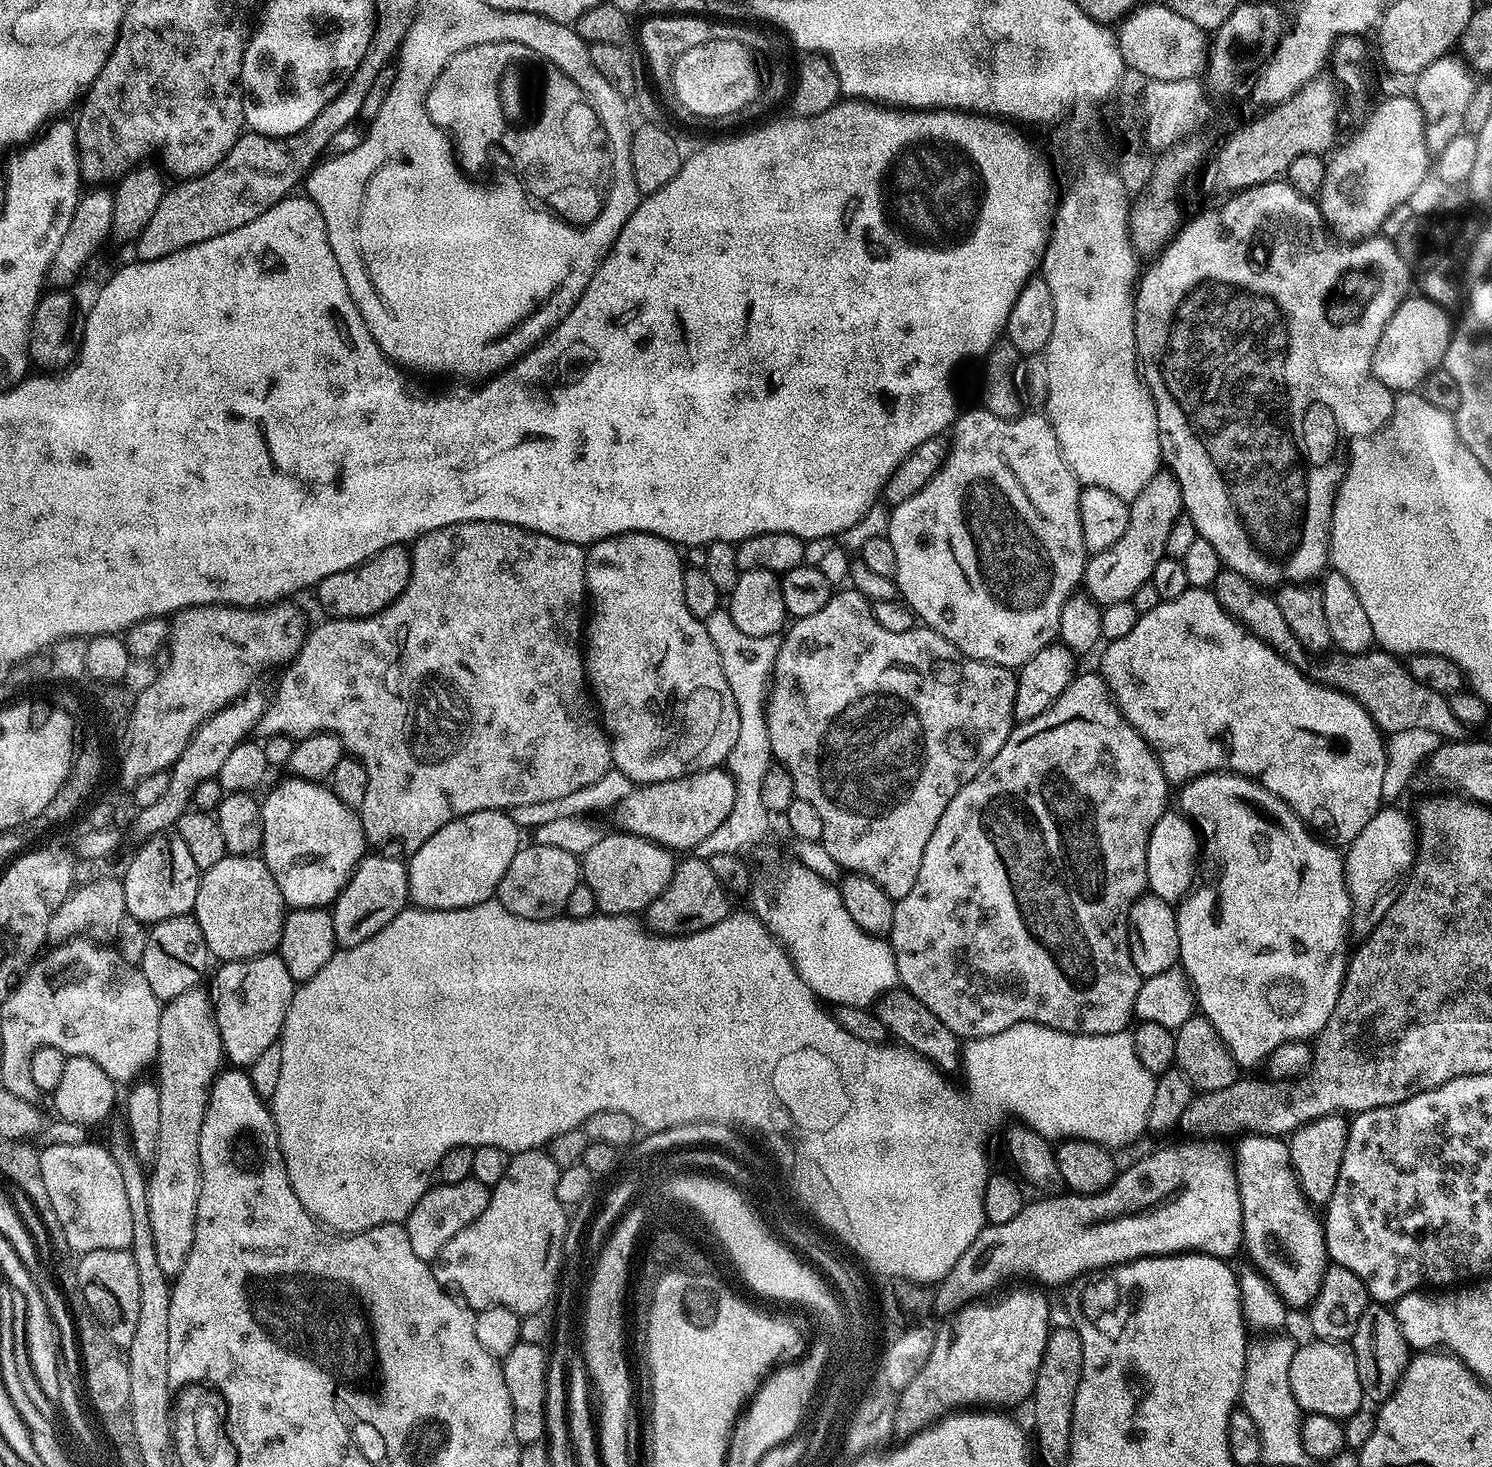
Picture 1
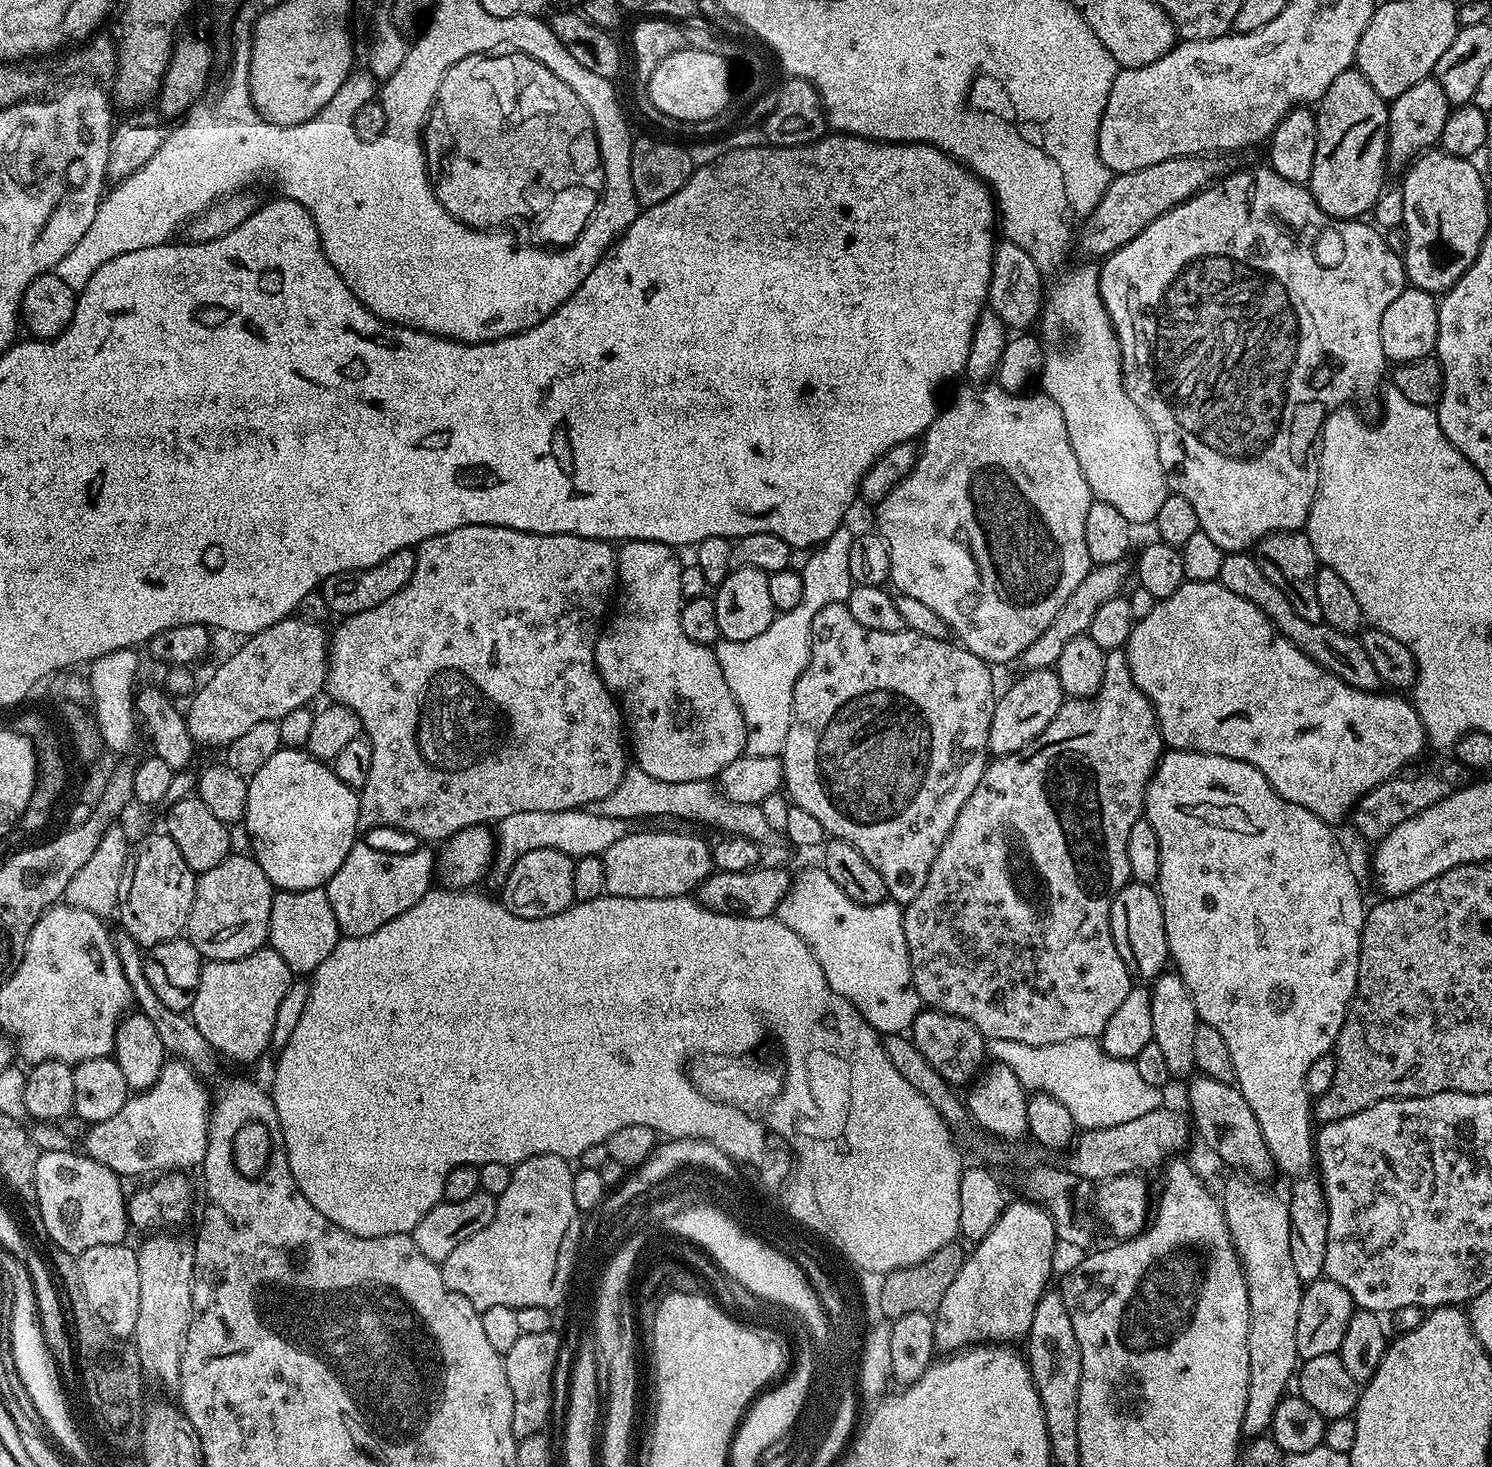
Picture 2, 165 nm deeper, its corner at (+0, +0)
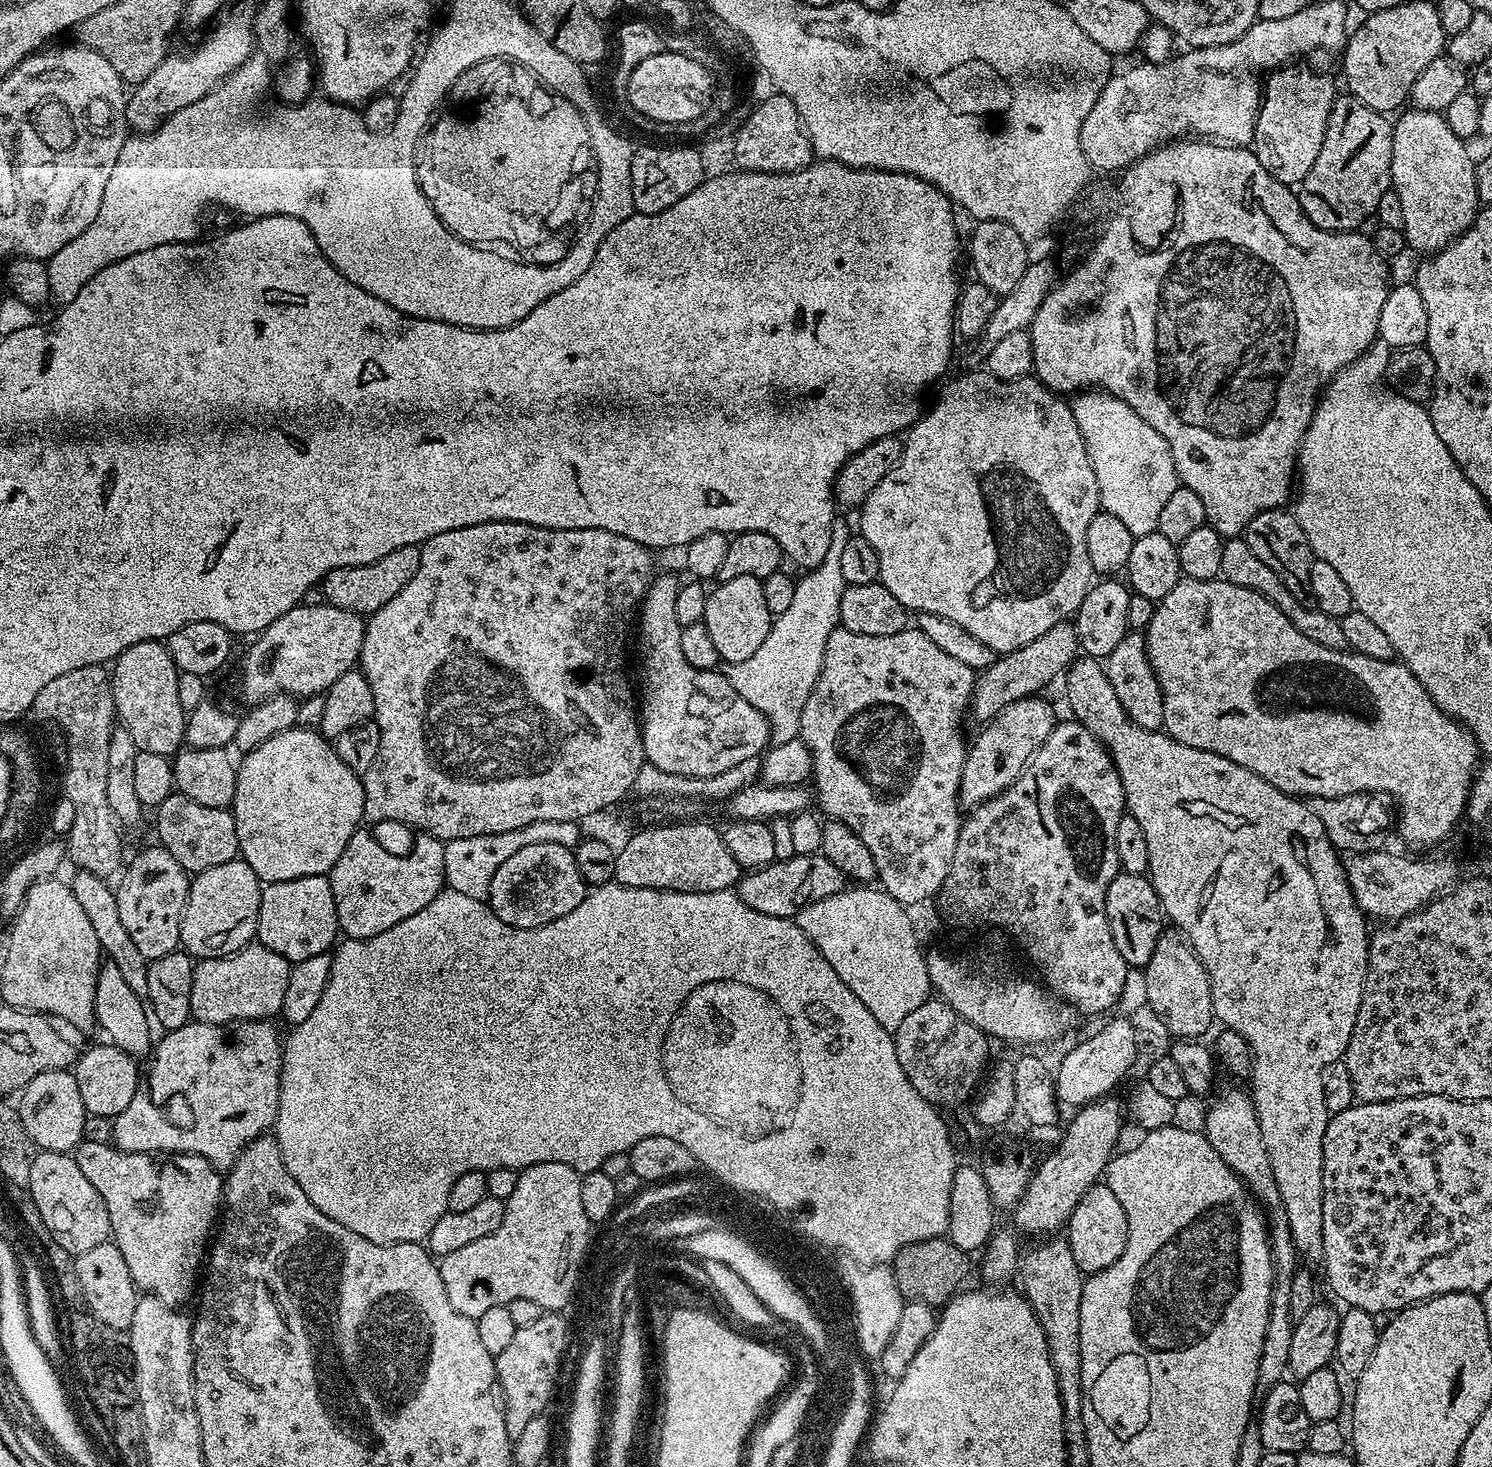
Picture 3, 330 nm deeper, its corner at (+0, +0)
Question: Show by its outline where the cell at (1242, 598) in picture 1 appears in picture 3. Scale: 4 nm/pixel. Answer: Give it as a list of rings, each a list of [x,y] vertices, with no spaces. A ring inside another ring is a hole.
[[[1225,539],[1222,546],[1220,576],[1234,586],[1242,586],[1246,590],[1254,590],[1258,594],[1262,594],[1270,603],[1278,606],[1278,610],[1282,610],[1282,614],[1286,614],[1286,618],[1290,618],[1292,625],[1302,634],[1306,634],[1306,638],[1310,638],[1310,642],[1318,642],[1318,646],[1329,648],[1335,652],[1343,652],[1348,648],[1346,634],[1342,630],[1339,619],[1326,614],[1318,607],[1299,604],[1294,598],[1294,594],[1290,594],[1290,590],[1286,590],[1286,586],[1282,586],[1278,574],[1274,574],[1274,570],[1270,570],[1270,566],[1266,566],[1266,562],[1258,559],[1258,554],[1254,554],[1254,550],[1250,550],[1250,546],[1246,546],[1244,539]]]

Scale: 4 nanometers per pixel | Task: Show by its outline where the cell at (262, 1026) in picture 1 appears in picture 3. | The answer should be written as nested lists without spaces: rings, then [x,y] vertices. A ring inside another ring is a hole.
[[[259,942],[249,944],[232,956],[199,961],[192,969],[192,1020],[201,1024],[232,1026],[237,1022],[279,1017],[282,998],[286,998],[291,969],[289,960],[274,954],[274,950]]]

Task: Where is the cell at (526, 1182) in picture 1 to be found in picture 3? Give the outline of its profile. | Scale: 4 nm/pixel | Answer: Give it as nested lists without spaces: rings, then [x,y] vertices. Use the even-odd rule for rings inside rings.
[[[531,1164],[520,1172],[518,1186],[514,1186],[514,1194],[510,1194],[504,1205],[502,1226],[498,1226],[494,1234],[478,1238],[478,1242],[470,1242],[470,1246],[462,1246],[462,1250],[454,1250],[454,1254],[439,1261],[450,1306],[454,1306],[458,1314],[475,1318],[486,1314],[490,1306],[508,1305],[518,1298],[530,1298],[530,1302],[538,1302],[538,1306],[546,1310],[563,1309],[570,1286],[566,1286],[566,1266],[560,1266],[562,1270],[558,1274],[556,1260],[568,1252],[568,1206],[582,1204],[580,1177],[581,1173],[565,1164]]]

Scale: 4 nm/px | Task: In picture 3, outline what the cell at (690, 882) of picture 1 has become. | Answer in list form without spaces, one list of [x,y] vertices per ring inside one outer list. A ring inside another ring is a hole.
[[[823,854],[814,856],[795,855],[788,860],[777,860],[774,864],[767,864],[765,868],[757,868],[741,875],[738,881],[738,895],[743,904],[750,906],[756,912],[761,912],[763,916],[782,916],[785,918],[795,917],[800,909],[805,908],[807,904],[811,904],[813,900],[833,896],[845,891],[845,888],[845,876]]]

